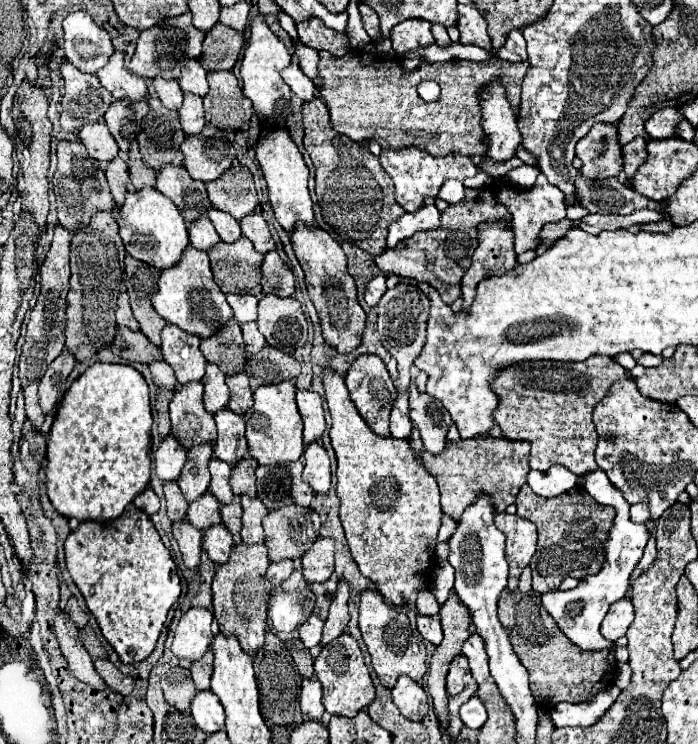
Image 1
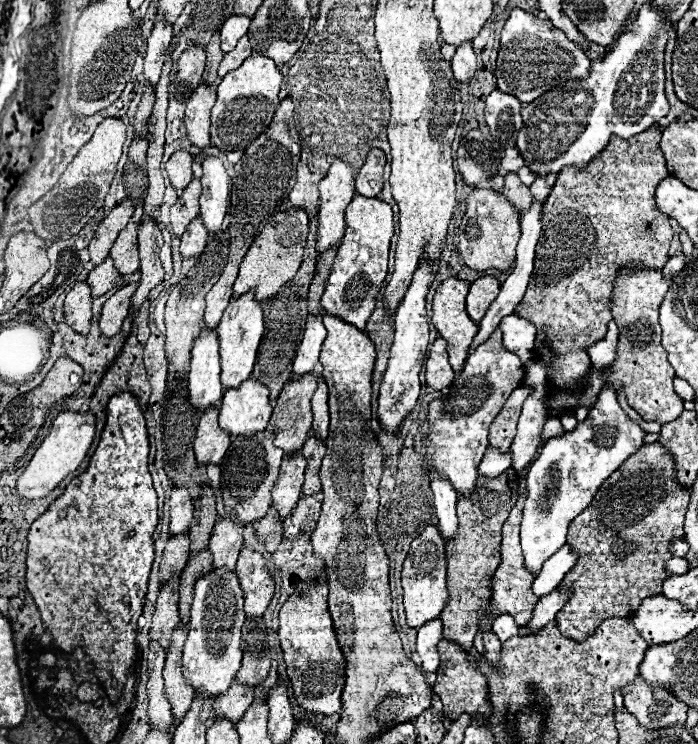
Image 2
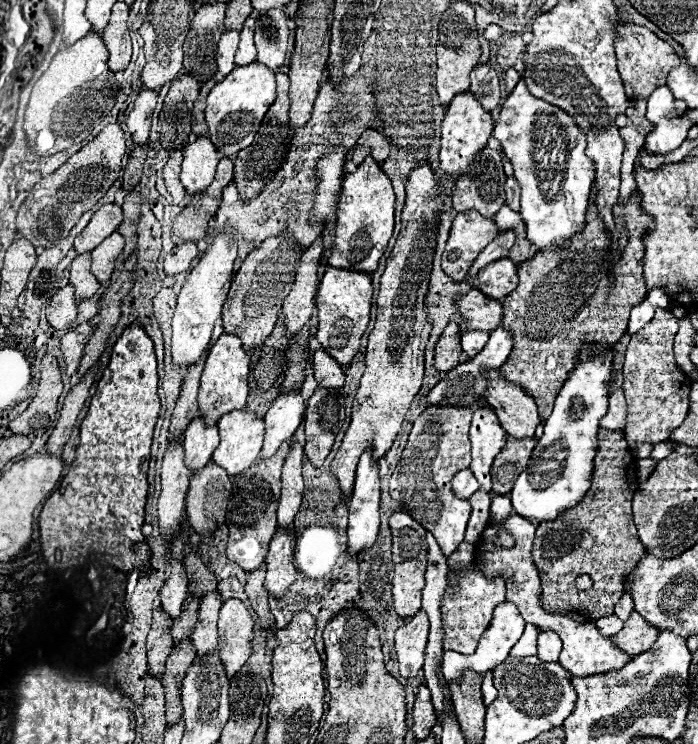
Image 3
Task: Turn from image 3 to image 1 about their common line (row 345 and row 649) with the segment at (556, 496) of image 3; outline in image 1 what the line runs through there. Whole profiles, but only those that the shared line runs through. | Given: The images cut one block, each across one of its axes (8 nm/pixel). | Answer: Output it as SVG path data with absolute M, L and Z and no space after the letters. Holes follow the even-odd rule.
M594 470L594 472L588 472L588 474L580 476L580 484L584 486L584 490L596 502L616 508L614 526L610 528L608 540L604 544L606 562L604 562L602 570L598 574L582 578L580 584L574 590L568 590L568 592L546 592L546 594L542 594L542 606L550 612L550 616L556 620L558 628L576 646L580 646L582 650L600 650L600 648L610 648L610 642L600 634L600 622L604 620L610 604L618 602L618 600L622 600L626 596L626 592L628 592L628 578L630 578L634 566L638 564L638 560L642 558L644 546L650 540L652 532L646 526L634 524L630 520L628 502L622 498L622 492L608 480L608 476L604 474L604 470Z

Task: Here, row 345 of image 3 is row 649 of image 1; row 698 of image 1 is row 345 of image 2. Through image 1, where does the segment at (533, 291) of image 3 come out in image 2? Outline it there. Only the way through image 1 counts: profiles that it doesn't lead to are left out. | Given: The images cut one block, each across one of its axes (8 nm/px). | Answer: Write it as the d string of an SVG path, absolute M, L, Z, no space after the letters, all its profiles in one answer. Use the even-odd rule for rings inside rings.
M652 126L632 138L612 136L608 146L594 156L588 166L562 168L556 180L556 190L552 188L544 202L544 220L536 246L534 272L530 276L528 290L514 312L538 326L534 356L546 362L548 378L554 386L580 384L584 376L588 376L590 358L586 348L604 338L606 326L612 320L608 296L612 292L616 272L628 262L640 262L648 268L662 270L670 258L668 252L674 230L668 224L668 216L660 214L654 204L654 190L658 182L670 176L666 170L666 158L660 150L660 138L662 126Z

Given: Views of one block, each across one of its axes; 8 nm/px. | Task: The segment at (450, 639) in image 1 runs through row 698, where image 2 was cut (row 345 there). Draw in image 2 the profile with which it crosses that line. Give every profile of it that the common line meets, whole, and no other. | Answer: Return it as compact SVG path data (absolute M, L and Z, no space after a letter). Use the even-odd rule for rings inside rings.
M438 338L432 348L430 348L430 354L426 358L426 384L432 388L432 390L444 390L448 388L456 374L452 370L452 366L448 364L448 354L446 354L446 340Z

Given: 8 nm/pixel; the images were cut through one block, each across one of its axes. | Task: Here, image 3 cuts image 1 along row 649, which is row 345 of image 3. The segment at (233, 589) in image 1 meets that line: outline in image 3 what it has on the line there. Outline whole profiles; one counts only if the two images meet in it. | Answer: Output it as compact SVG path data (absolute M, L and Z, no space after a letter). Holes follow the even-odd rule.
M270 236L256 250L252 250L236 272L228 298L222 310L222 322L226 334L236 334L242 340L242 348L252 352L260 346L274 330L278 314L282 310L284 296L288 296L292 288L292 280L296 268L300 264L302 250L296 240L288 236Z

